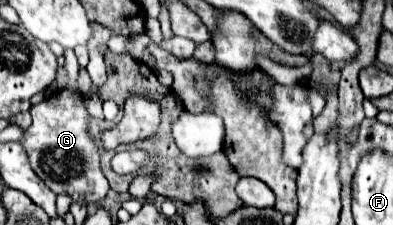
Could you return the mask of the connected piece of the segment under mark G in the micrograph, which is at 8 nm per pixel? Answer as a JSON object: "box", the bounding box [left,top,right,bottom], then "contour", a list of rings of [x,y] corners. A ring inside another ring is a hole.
{"box":[21,90,109,204],"contour":[[[59,90],[47,96],[43,102],[31,106],[33,124],[27,128],[21,140],[29,154],[35,174],[55,192],[69,194],[73,200],[85,200],[87,204],[99,202],[109,192],[109,182],[101,172],[101,149],[87,134],[87,110],[83,102],[67,92]]]}

